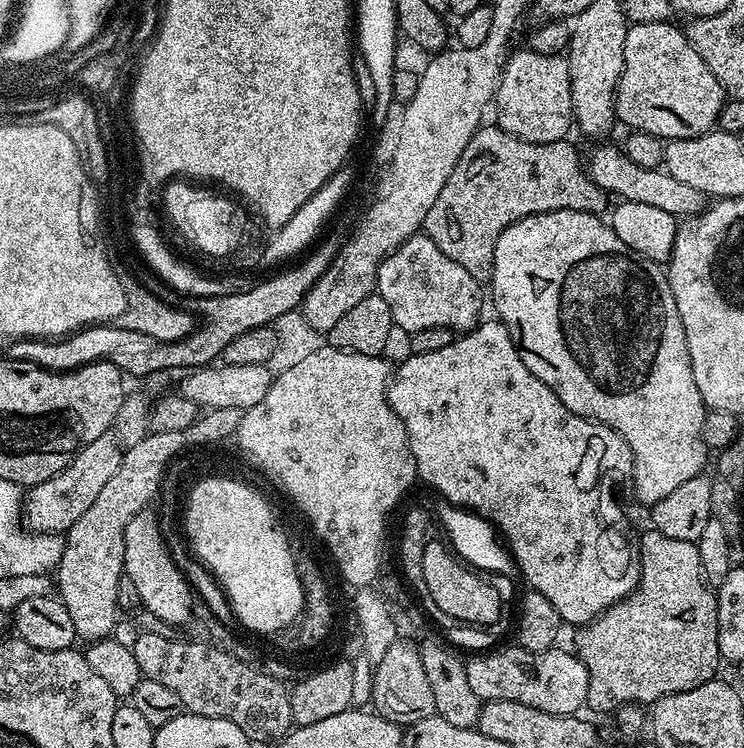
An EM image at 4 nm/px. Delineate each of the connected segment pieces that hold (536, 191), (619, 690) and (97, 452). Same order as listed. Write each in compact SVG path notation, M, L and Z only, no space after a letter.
M482 126L470 138L466 150L462 150L462 158L454 166L450 178L442 186L442 194L430 206L430 214L426 214L423 231L436 243L438 250L446 254L446 258L454 258L462 270L467 270L475 280L491 281L494 270L494 246L506 226L518 222L534 214L546 214L554 210L578 210L579 212L603 213L604 189L589 178L582 156L576 153L571 139L565 138L549 144L526 142L517 136L511 136L498 126Z
M648 530L644 537L639 537L638 551L640 581L636 589L577 631L580 633L574 651L588 671L587 707L596 712L615 713L625 706L651 706L664 696L694 690L694 686L717 679L716 671L722 665L716 592L704 579L698 546Z
M111 431L94 438L94 442L90 442L90 446L86 446L64 469L54 474L54 478L31 485L29 492L32 493L29 496L27 493L22 500L23 523L35 533L67 533L68 528L74 526L82 514L86 514L87 508L94 503L94 498L98 498L98 493L106 487L106 482L110 482L111 476L118 471L121 455L122 445Z

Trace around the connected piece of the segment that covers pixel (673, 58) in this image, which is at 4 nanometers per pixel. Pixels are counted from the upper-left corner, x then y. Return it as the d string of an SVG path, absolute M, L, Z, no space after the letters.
M646 22L645 24L633 24L629 27L628 33L626 34L624 65L622 66L620 81L616 87L616 119L621 125L623 123L625 124L625 129L649 132L660 137L665 142L670 140L685 140L686 138L698 138L702 134L713 131L717 127L719 112L722 111L725 101L726 93L724 87L718 82L718 78L714 78L710 66L706 66L706 62L702 62L702 54L698 54L698 50L694 50L694 46L689 42L687 35L681 29L679 32L672 25L672 22Z

